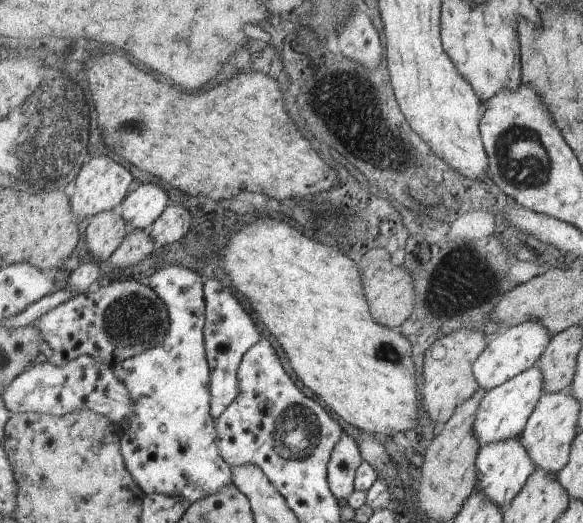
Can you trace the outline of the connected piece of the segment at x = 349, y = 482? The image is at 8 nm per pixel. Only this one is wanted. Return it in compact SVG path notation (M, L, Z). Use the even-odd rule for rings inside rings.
M344 433L337 442L328 464L328 481L337 498L349 500L356 491L356 474L364 463L359 444Z

